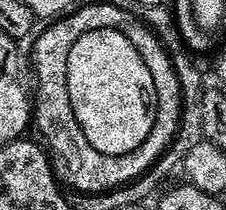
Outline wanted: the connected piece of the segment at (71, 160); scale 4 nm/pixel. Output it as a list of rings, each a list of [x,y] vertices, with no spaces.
[[[41,37],[34,41],[33,49],[30,52],[30,59],[32,59],[32,65],[34,67],[34,75],[36,77],[36,95],[34,91],[34,98],[32,101],[32,127],[33,130],[37,131],[38,135],[37,138],[41,141],[41,144],[45,147],[45,150],[49,154],[49,158],[52,161],[52,168],[53,171],[56,174],[57,180],[64,185],[67,185],[67,183],[74,189],[75,192],[78,192],[79,194],[91,194],[91,193],[104,193],[108,192],[110,190],[114,190],[117,188],[122,188],[134,181],[136,181],[136,178],[134,178],[132,175],[128,175],[128,153],[124,154],[104,154],[102,155],[98,149],[94,149],[92,145],[88,141],[86,141],[85,134],[82,131],[82,127],[78,125],[77,118],[74,117],[74,111],[73,106],[70,105],[70,95],[69,95],[69,85],[66,82],[66,68],[67,68],[67,62],[69,60],[70,55],[70,49],[72,48],[72,42],[71,40],[65,39],[48,39],[48,37]]]

